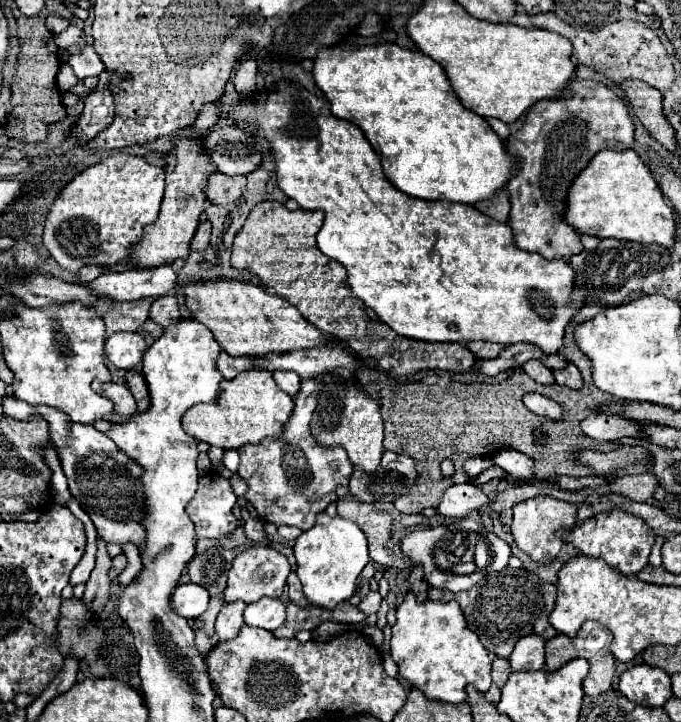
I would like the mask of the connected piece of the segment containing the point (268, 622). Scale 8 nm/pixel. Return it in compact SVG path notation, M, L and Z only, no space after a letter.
M263 597L261 601L247 605L247 609L243 611L243 619L251 627L275 631L285 621L285 603L279 599Z

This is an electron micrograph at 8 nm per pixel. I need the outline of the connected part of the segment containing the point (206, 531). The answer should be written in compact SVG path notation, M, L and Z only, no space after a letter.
M207 473L199 479L199 489L193 501L187 503L187 515L195 523L199 539L219 539L237 527L233 507L235 493L225 477Z

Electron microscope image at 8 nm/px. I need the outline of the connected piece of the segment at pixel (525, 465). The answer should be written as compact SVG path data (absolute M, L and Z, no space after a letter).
M501 449L493 455L493 463L499 465L503 471L515 475L515 477L521 477L521 479L533 479L533 459L525 457L523 453L515 451L515 449Z

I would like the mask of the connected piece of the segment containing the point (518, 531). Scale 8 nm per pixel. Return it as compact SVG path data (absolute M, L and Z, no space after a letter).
M539 495L539 497L527 499L523 503L517 503L513 507L511 533L513 533L515 543L519 545L519 549L525 551L533 561L549 563L549 561L555 559L559 549L563 547L563 541L561 541L561 537L557 537L557 531L571 529L575 525L575 521L577 521L577 505Z

